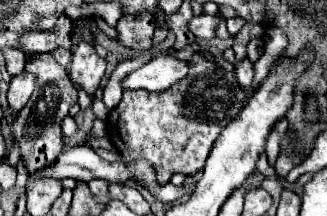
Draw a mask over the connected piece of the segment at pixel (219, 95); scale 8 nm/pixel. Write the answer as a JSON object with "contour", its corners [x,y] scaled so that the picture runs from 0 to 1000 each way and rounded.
{"contour":[[[587,250],[587,352],[569,352],[550,389],[532,389],[502,426],[379,426],[361,500],[330,528],[324,611],[373,741],[459,741],[489,852],[502,852],[544,796],[563,815],[612,796],[648,667],[673,611],[722,556],[746,481],[752,417],[728,389],[716,333],[673,315],[661,287],[642,287],[612,250]]]}

